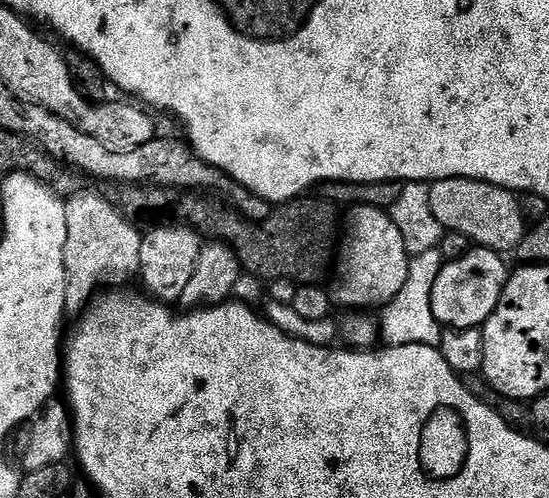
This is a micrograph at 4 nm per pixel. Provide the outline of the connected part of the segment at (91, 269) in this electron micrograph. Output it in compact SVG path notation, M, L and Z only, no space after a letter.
M95 194L72 195L66 202L65 302L68 313L79 314L91 304L101 286L115 286L126 276L134 277L141 262L144 233L120 214L110 199Z

